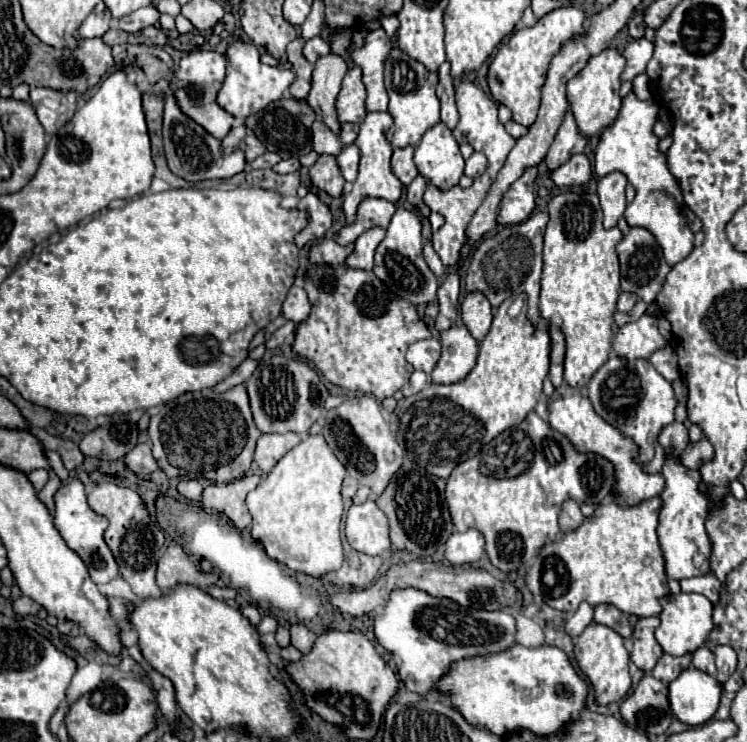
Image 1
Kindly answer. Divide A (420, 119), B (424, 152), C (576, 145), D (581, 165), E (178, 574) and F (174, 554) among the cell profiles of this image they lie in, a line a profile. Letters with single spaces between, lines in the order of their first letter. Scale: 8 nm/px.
A
B
C
D
E F

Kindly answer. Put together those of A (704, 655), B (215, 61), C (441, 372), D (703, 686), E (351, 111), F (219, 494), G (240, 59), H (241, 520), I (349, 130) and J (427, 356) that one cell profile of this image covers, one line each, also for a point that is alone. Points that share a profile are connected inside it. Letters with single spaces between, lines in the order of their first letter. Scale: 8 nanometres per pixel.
A
B
C
D
E
F H
G
I
J

